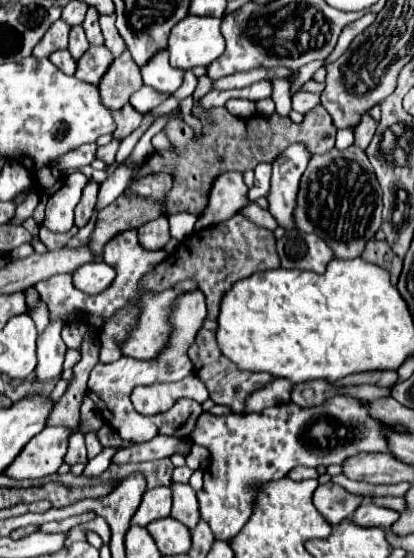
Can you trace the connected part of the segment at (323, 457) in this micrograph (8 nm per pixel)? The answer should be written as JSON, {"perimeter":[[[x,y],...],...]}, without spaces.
{"perimeter":[[[334,395],[320,407],[312,409],[300,409],[296,403],[284,403],[284,405],[274,405],[264,409],[264,413],[244,413],[244,415],[200,415],[198,425],[192,433],[192,441],[208,447],[212,451],[212,463],[204,471],[204,487],[198,491],[198,505],[200,505],[200,519],[206,521],[216,539],[232,539],[234,533],[238,533],[246,521],[250,519],[254,505],[258,501],[260,487],[270,481],[278,481],[286,477],[286,473],[296,467],[318,467],[318,465],[332,465],[332,463],[342,463],[346,457],[352,457],[358,451],[388,451],[386,441],[380,433],[382,423],[374,421],[368,417],[364,405],[360,399],[352,397],[342,397]]]}

